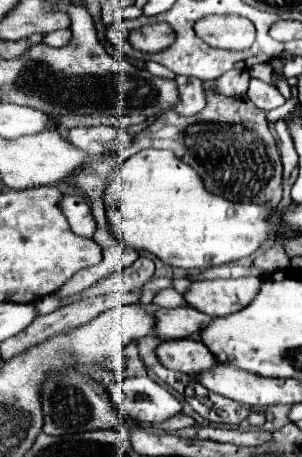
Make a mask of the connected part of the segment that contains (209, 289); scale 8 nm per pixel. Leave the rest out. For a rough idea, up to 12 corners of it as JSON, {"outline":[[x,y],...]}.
{"outline":[[261,278],[201,280],[183,294],[207,316],[241,310]]}

